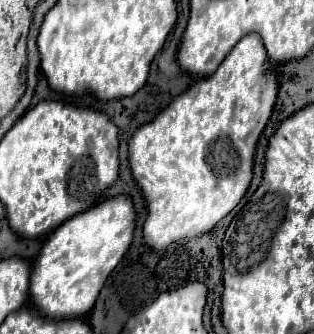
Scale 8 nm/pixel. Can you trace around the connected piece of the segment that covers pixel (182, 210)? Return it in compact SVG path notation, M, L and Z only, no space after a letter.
M257 34L243 36L215 74L197 80L187 92L179 94L155 120L141 126L129 140L129 164L133 178L147 200L147 220L143 238L149 248L161 250L181 238L201 236L225 218L243 198L253 176L253 154L277 102L279 76L267 58Z

